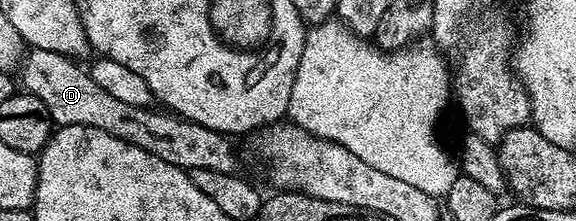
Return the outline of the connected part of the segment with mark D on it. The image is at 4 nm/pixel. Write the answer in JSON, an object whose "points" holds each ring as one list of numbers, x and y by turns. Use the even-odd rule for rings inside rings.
{"points":[[32,48,25,53,18,67,19,85,27,93,38,96,42,104,46,104,57,127,102,128,102,132,110,132,131,146,146,148,146,152,158,156,158,160,166,160,166,164,181,166,189,172,194,168,214,168,214,172,237,173,236,150,232,147,233,139,229,135,220,134,197,122,189,122,178,114,160,108,135,106,123,100,114,100,110,92,94,84,87,69,82,70,74,62,77,61,69,55]]}

